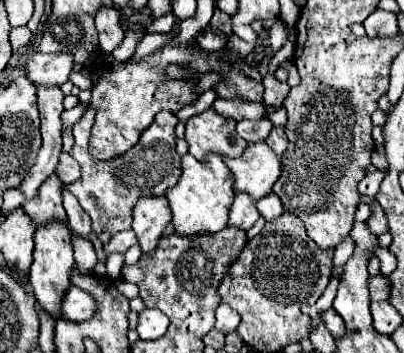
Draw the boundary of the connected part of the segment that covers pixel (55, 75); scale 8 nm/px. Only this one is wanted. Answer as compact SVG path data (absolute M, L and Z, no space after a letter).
M35 52L27 62L27 76L35 84L61 86L69 80L73 70L73 54L39 54Z

